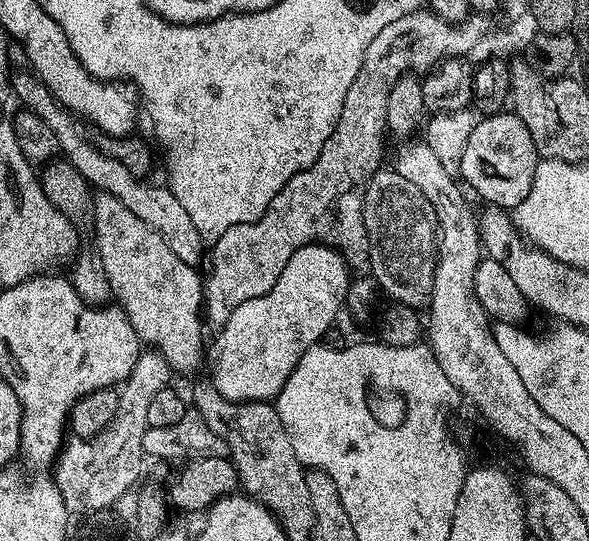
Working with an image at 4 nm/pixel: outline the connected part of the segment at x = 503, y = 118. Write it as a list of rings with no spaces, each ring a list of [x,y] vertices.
[[[514,112],[489,114],[476,121],[473,133],[469,135],[469,141],[465,143],[465,152],[461,152],[458,177],[468,187],[471,185],[488,202],[486,204],[488,207],[510,212],[517,204],[521,204],[521,200],[525,200],[525,196],[529,196],[529,188],[533,188],[533,172],[537,172],[539,161],[541,159],[533,144],[533,136],[529,136],[529,128],[525,128],[525,124]]]

